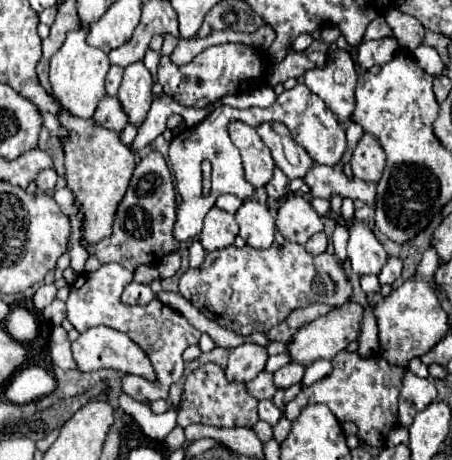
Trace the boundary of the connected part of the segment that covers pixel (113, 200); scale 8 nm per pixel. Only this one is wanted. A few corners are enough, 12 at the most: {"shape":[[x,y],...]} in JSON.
{"shape":[[68,112],[58,120],[66,182],[84,240],[112,234],[134,172],[120,132]]}

